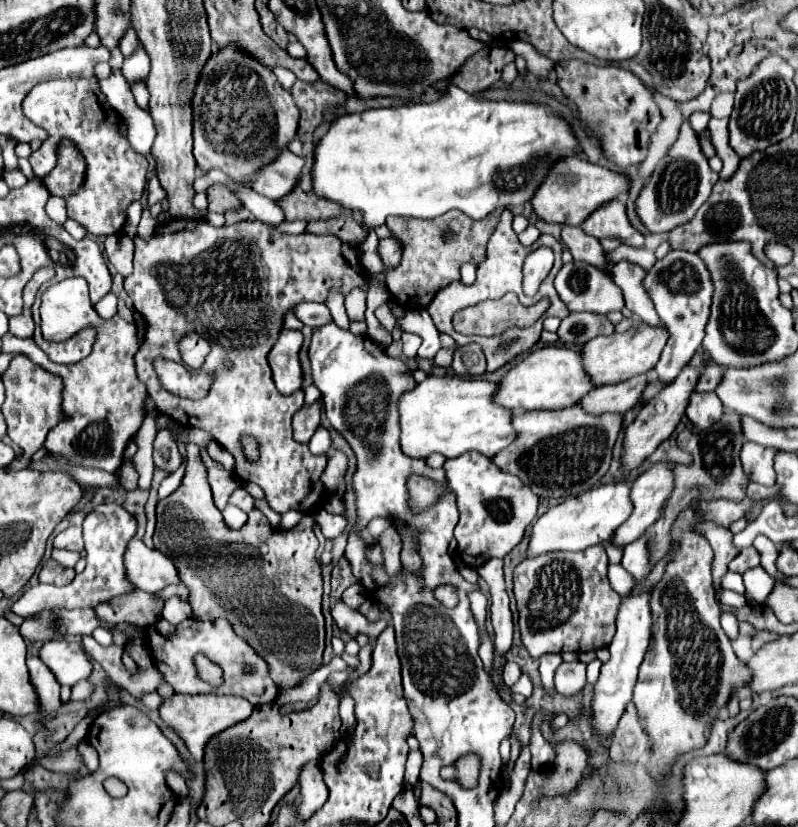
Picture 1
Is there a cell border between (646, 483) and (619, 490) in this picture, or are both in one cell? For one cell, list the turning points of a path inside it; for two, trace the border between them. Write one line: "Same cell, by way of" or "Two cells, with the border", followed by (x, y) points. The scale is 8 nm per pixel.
Two cells, with the border (608, 545), (616, 529), (632, 514), (633, 505), (630, 499), (630, 481)

